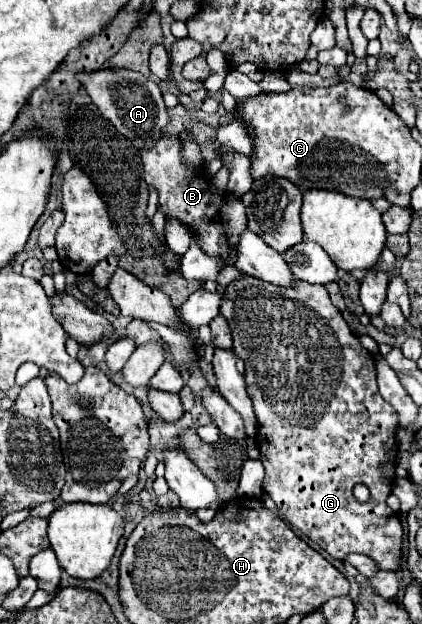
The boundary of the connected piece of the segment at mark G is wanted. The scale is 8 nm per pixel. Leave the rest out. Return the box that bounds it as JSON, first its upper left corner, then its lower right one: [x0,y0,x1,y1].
[221,275,403,571]

